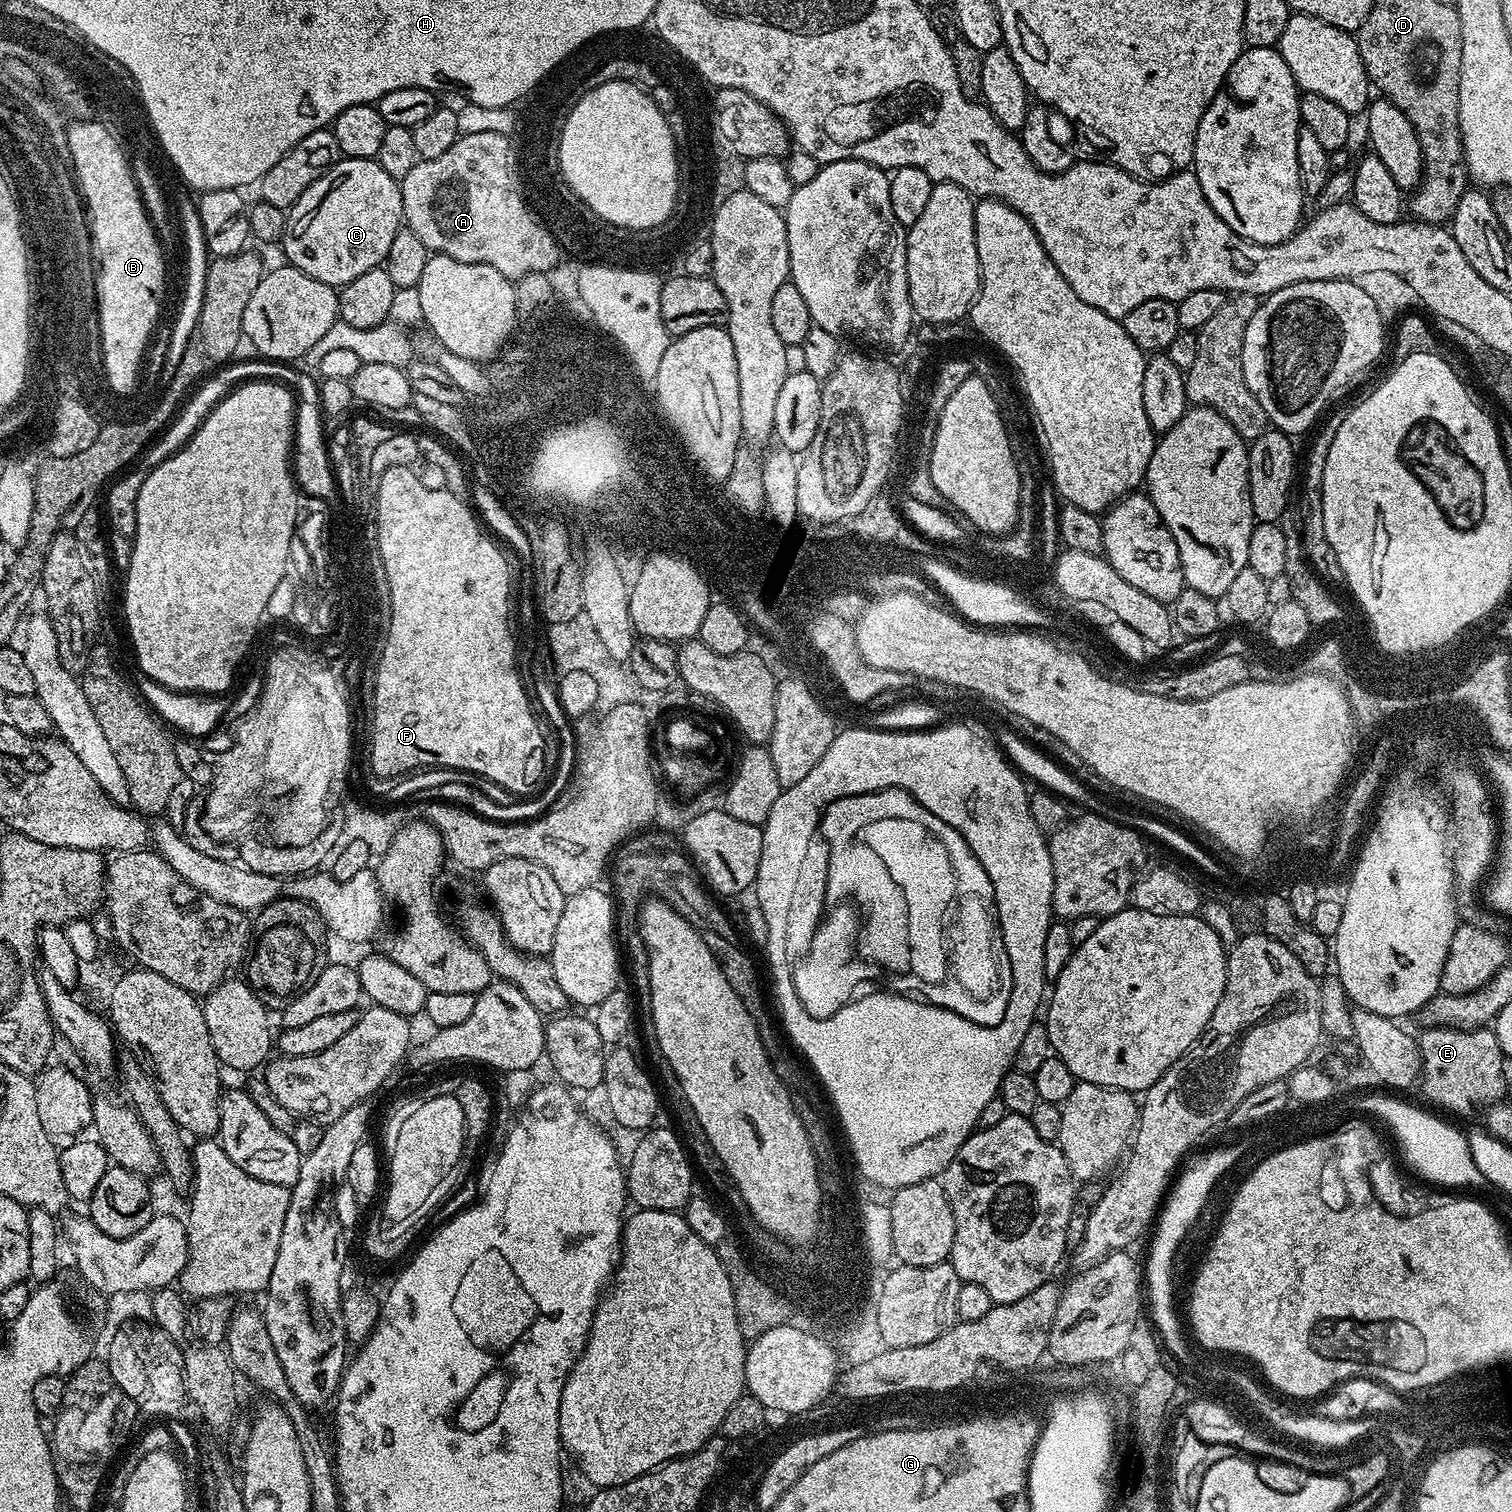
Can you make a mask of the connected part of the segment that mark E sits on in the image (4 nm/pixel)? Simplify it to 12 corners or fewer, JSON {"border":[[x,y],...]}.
{"border":[[1491,1027],[1424,1028],[1424,1096],[1452,1112],[1499,1104]]}

